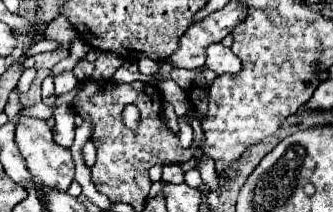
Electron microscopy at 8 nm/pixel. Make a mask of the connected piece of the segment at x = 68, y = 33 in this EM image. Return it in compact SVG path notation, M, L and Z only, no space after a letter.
M57 16L55 22L45 28L45 34L47 34L47 36L45 36L47 40L57 40L63 50L69 50L71 42L73 42L75 36L77 36L75 28L73 28L63 16Z

